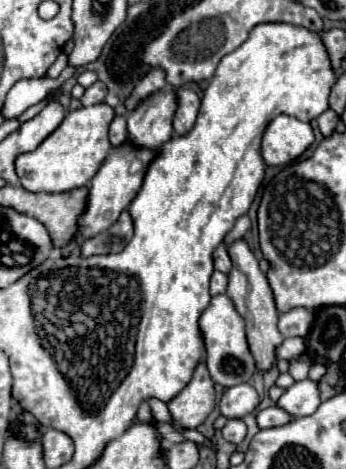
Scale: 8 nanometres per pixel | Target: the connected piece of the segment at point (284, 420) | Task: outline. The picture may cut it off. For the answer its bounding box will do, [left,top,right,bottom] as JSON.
[258,406,292,428]

